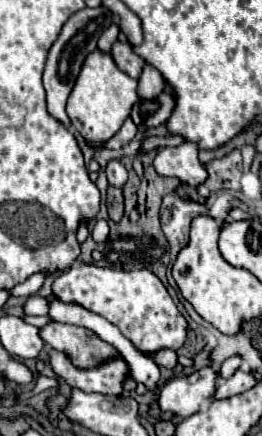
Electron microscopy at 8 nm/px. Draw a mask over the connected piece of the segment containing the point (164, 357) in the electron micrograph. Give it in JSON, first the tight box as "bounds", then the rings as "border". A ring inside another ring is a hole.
{"bounds":[150,350,176,368],"border":[[[156,350],[156,352],[152,352],[150,358],[158,366],[166,366],[166,368],[172,368],[176,364],[176,352],[174,350]]]}

